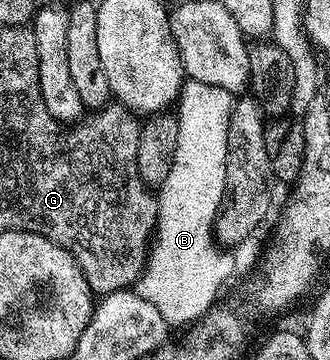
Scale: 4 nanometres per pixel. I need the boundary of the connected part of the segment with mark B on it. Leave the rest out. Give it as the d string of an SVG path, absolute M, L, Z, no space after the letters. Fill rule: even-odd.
M187 79L182 85L182 95L176 101L176 115L178 117L178 125L180 126L180 138L176 138L176 154L172 158L172 170L168 170L168 178L164 180L157 189L156 199L158 201L158 222L156 231L152 237L152 243L148 249L146 258L146 268L142 272L136 285L136 291L140 298L144 298L148 302L152 302L152 306L156 306L156 310L160 310L160 318L164 318L167 325L186 324L193 325L202 319L211 308L215 307L218 291L222 288L222 283L230 276L230 271L234 268L234 260L229 251L223 250L216 243L214 238L214 219L218 216L218 207L222 205L222 195L226 192L226 154L229 152L228 146L228 122L230 115L234 109L235 93L224 90L220 86L208 86L208 82L196 82Z

